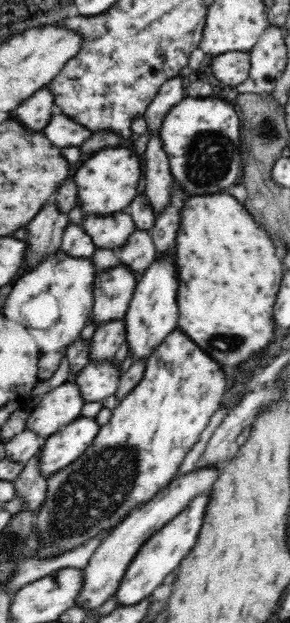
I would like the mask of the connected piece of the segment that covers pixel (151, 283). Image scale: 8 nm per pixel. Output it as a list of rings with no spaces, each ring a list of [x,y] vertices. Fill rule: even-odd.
[[[174,254],[155,260],[141,277],[138,278],[133,299],[129,304],[126,316],[123,319],[125,324],[125,341],[128,345],[133,363],[145,362],[150,359],[165,338],[178,327],[177,311],[177,267],[175,267]]]

